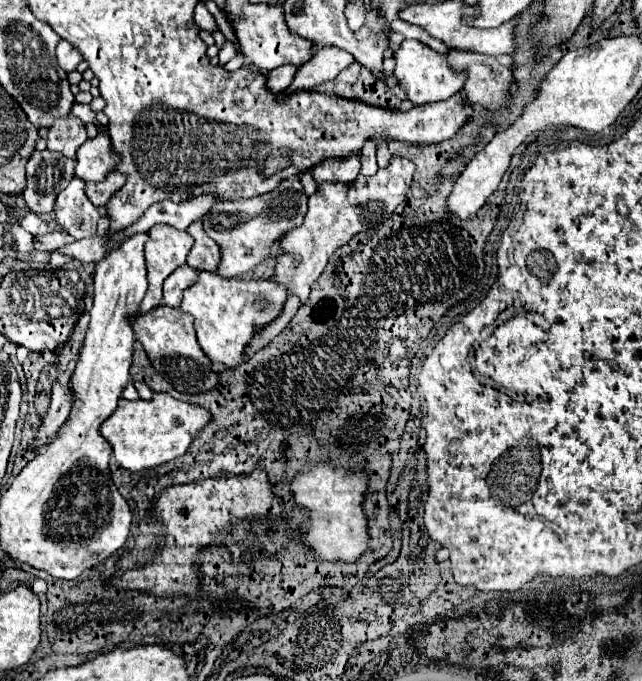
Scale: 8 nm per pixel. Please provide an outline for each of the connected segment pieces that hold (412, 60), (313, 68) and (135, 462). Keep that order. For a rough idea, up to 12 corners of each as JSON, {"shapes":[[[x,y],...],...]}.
{"shapes":[[[405,40],[395,76],[415,106],[447,100],[467,80],[443,54]],[[337,46],[321,48],[301,66],[289,92],[329,82],[355,58]],[[171,394],[119,400],[101,424],[131,472],[187,452],[211,414]]]}

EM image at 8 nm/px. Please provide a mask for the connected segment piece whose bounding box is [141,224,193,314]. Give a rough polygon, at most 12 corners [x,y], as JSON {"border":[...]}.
{"border":[[157,224],[149,230],[149,290],[141,314],[161,306],[163,282],[193,246],[187,232]]}

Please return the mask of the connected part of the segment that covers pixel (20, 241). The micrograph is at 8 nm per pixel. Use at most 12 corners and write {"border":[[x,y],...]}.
{"border":[[11,226],[13,250],[31,254],[33,236],[21,226]]}

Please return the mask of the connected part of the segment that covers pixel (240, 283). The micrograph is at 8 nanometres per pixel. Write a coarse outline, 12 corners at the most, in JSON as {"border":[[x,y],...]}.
{"border":[[199,272],[183,292],[203,352],[245,362],[253,336],[281,316],[269,278]]}

